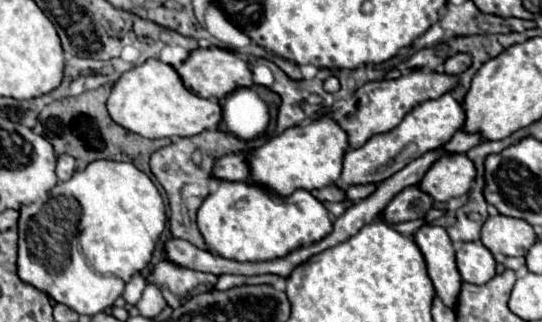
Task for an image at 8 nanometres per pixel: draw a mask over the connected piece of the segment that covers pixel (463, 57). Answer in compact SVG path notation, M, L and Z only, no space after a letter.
M457 53L445 61L445 73L449 75L459 75L471 65L471 57L467 53Z

